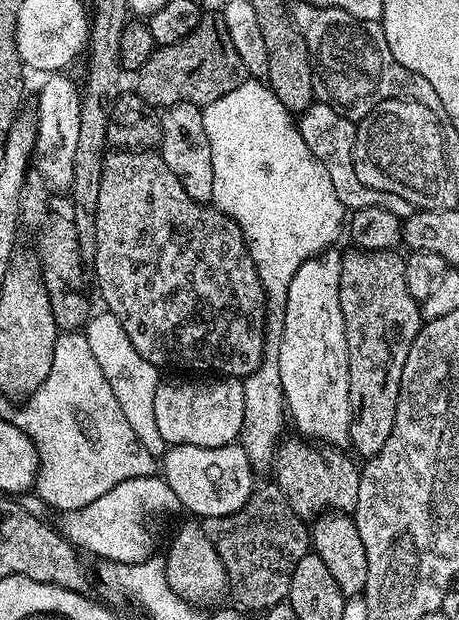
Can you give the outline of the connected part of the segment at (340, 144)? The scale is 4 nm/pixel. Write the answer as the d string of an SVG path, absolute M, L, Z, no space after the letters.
M314 101L313 105L299 115L299 129L309 151L321 161L323 168L327 168L327 176L331 176L331 188L335 188L335 196L339 196L346 211L385 206L387 212L402 220L413 214L415 208L407 200L403 200L403 196L395 196L395 192L384 194L375 188L367 188L367 184L363 184L359 176L355 176L351 153L351 135L355 130L354 119L339 116L327 104Z

